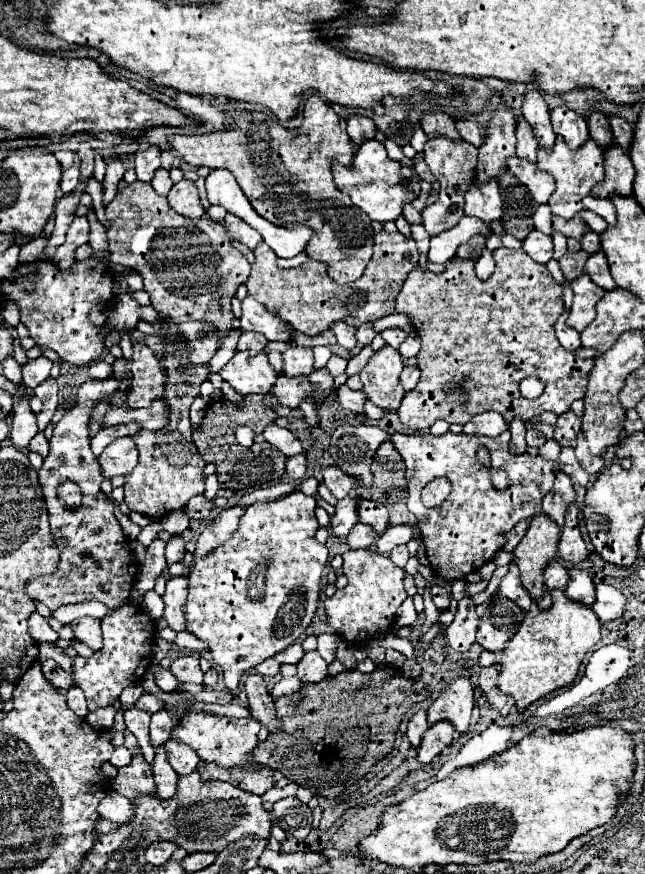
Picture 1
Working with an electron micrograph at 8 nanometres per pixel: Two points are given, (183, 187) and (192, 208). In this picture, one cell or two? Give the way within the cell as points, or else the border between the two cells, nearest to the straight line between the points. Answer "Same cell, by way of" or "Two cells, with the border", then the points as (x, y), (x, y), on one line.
Same cell, by way of (185, 200)

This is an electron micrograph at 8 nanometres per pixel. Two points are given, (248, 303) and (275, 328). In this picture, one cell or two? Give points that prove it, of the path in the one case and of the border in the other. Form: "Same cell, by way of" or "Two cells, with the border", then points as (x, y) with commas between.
Same cell, by way of (255, 319)

